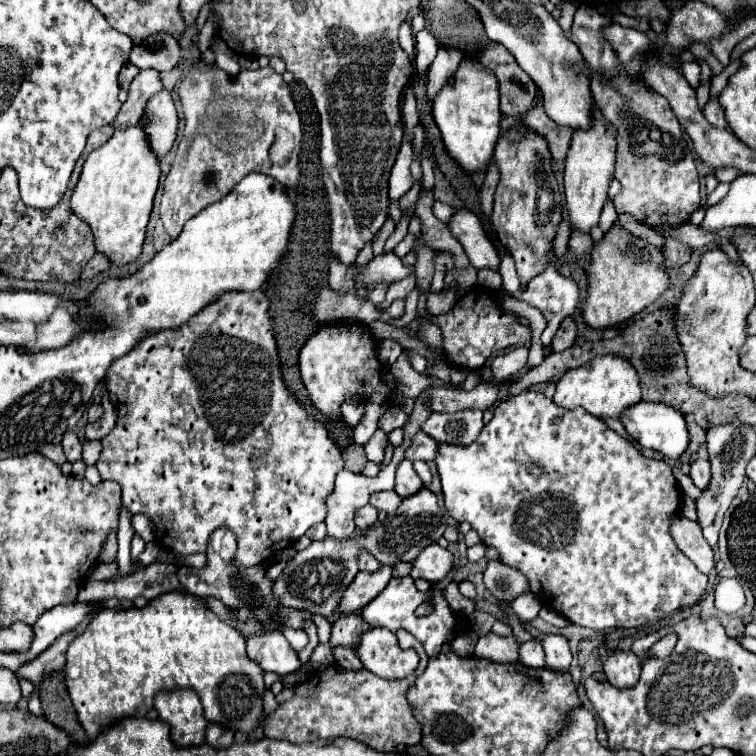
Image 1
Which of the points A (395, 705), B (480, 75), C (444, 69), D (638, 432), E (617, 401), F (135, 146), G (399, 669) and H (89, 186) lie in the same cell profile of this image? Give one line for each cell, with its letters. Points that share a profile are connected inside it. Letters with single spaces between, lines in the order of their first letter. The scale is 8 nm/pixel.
A
B
C
D
E
F H
G

